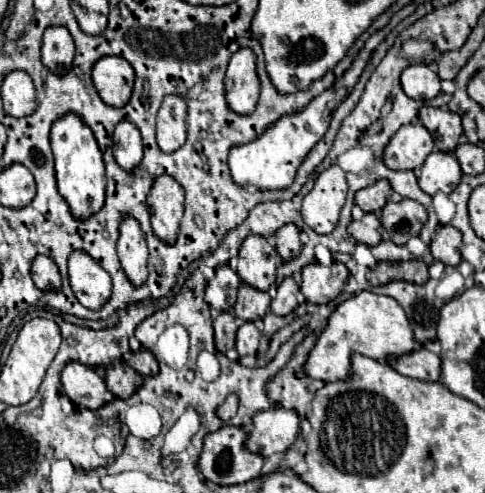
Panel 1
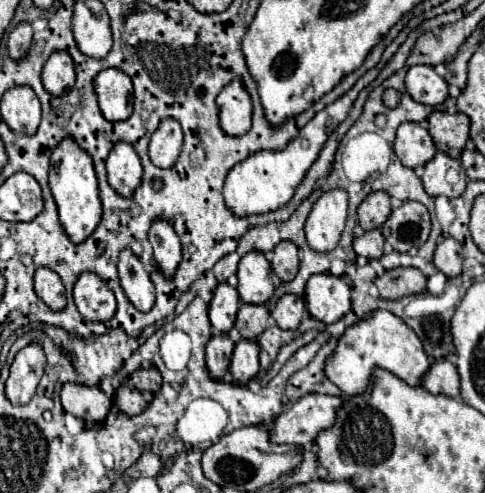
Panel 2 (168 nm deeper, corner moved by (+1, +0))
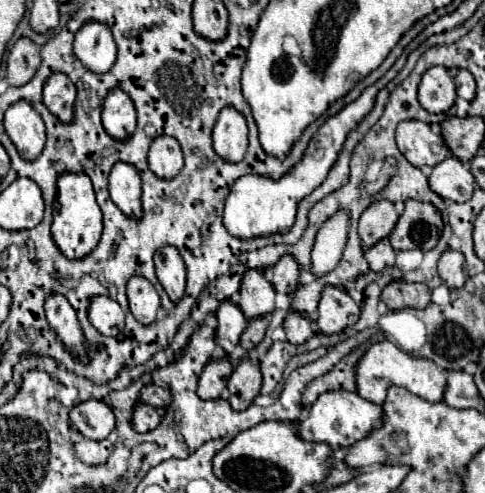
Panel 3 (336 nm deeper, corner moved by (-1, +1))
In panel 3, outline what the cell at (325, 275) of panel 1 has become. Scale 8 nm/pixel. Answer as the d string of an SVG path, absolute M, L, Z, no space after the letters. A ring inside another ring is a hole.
M325 287L323 297L319 301L319 333L323 335L335 335L341 333L345 327L357 323L359 319L359 307L349 297L345 289L337 287Z

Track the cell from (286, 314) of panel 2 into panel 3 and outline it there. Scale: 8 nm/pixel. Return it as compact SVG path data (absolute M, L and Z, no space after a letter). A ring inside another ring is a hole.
M293 311L293 313L285 319L283 329L285 329L285 333L287 333L287 341L293 343L293 345L303 345L303 343L313 335L309 315L307 315L307 313L299 313L299 311Z

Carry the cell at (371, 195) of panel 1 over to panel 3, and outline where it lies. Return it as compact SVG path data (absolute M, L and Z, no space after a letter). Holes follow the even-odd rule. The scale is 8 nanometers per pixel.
M383 199L383 201L371 203L359 219L359 235L361 235L363 247L369 249L381 239L389 237L391 229L397 225L397 219L399 215L391 201Z

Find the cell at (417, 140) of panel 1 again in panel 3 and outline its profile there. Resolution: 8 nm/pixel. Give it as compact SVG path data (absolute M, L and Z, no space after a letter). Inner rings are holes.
M401 121L397 125L397 147L405 155L405 159L415 167L433 167L449 155L443 137L439 133L433 133L431 127L423 121ZM433 143L439 143L443 147L439 155L433 155Z

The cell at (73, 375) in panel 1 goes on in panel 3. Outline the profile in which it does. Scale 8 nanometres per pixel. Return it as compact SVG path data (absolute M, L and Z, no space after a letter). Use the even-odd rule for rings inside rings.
M85 401L71 409L71 425L87 439L103 441L115 429L115 415L105 401Z

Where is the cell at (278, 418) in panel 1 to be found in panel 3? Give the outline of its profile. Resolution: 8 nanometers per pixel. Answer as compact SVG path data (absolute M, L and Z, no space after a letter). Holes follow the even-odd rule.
M329 391L319 395L319 399L309 409L309 417L297 425L301 439L321 441L331 447L351 447L355 441L367 437L367 433L383 427L383 407L375 405L353 391Z

